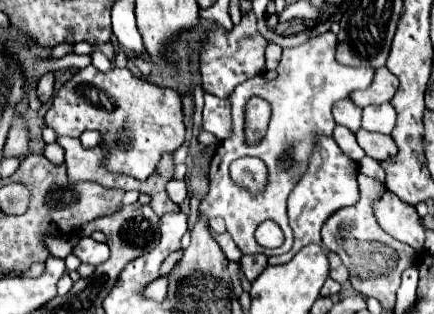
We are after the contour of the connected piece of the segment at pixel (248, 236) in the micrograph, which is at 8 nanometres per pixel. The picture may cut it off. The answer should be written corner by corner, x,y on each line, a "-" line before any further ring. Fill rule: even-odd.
327,31
319,37
305,41
299,47
283,49
283,57
275,71
265,71
247,79
229,95
231,101
231,115
233,115
233,131
231,139
223,139
217,145
215,155
211,159
211,185
207,197
201,201
199,211
205,217
223,217
227,223
227,231
231,233
237,247
243,255
249,253
265,253
265,255
283,255
293,245
293,231
287,219
287,197
293,187
307,171
307,163
311,159
311,151
315,149
315,139
319,135
333,135
335,119
331,115
331,107
335,101
347,97
351,91
367,89
373,81
375,69
373,67
345,67
335,59
337,49
337,35
-
251,95
259,95
271,103
271,123
269,131
257,147
247,147
243,143
243,107
-
239,157
259,157
265,161
269,169
269,187
259,193
251,195
245,189
233,185
229,177
229,161
-
265,219
273,219
285,233
285,243
277,249
261,247
255,239
255,229

